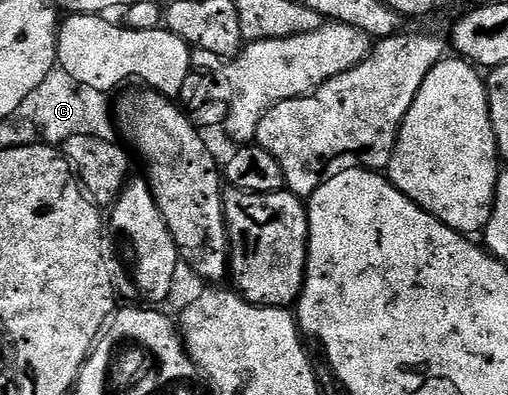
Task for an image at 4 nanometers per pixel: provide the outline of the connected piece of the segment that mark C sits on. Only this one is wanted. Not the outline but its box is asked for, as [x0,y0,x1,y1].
[25,70,116,146]

